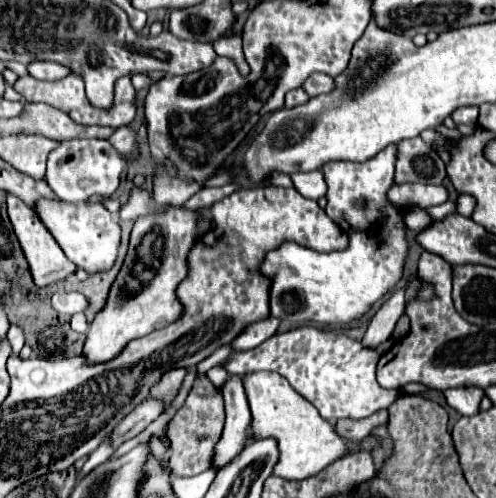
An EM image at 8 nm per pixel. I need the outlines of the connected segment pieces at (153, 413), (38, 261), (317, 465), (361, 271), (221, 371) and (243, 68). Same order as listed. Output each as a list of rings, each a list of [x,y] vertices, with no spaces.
[[[145,399],[145,403],[139,403],[137,409],[133,409],[121,423],[119,427],[115,427],[115,431],[111,433],[111,441],[115,447],[119,447],[123,441],[135,437],[137,433],[141,433],[151,421],[155,421],[165,409],[165,403],[161,399]]]
[[[7,195],[7,211],[9,211],[9,219],[13,223],[13,231],[25,251],[25,257],[29,261],[31,273],[33,273],[33,281],[37,283],[37,287],[47,287],[51,283],[57,283],[65,277],[69,277],[77,267],[65,257],[65,253],[61,251],[61,247],[57,245],[57,241],[53,239],[53,235],[47,231],[47,227],[43,225],[43,221],[39,219],[39,215],[27,207],[21,199],[17,199],[15,195]]]
[[[271,371],[253,373],[243,377],[243,383],[253,415],[253,435],[259,439],[275,437],[281,447],[281,459],[273,471],[273,475],[277,477],[289,481],[309,479],[319,475],[325,467],[329,467],[331,463],[335,463],[345,455],[361,453],[361,451],[371,453],[375,447],[381,445],[381,439],[377,435],[369,435],[357,443],[349,439],[341,439],[335,427],[329,421],[325,421],[307,399],[301,399],[301,395],[289,385],[289,381],[277,373]]]
[[[397,145],[385,147],[373,159],[365,163],[349,163],[349,161],[331,161],[323,167],[323,175],[327,181],[327,207],[325,213],[347,233],[349,245],[343,251],[319,253],[309,247],[301,247],[297,243],[285,243],[281,249],[275,249],[263,261],[263,273],[273,279],[271,283],[271,315],[289,321],[289,325],[299,327],[305,323],[333,325],[333,323],[349,323],[361,319],[375,303],[379,303],[387,293],[395,289],[395,285],[403,279],[405,259],[409,255],[407,227],[403,223],[405,209],[393,205],[387,199],[387,191],[395,185],[395,161],[397,161]]]
[[[217,365],[217,367],[211,367],[211,369],[207,371],[207,377],[209,377],[217,387],[221,387],[221,385],[225,383],[225,379],[229,377],[229,373],[227,373],[227,369],[225,369],[223,365]]]
[[[235,33],[225,35],[225,37],[217,39],[217,43],[213,43],[213,47],[219,57],[231,59],[237,65],[241,75],[249,75],[249,65],[245,61],[243,45],[241,45],[241,37],[239,35],[235,35]]]

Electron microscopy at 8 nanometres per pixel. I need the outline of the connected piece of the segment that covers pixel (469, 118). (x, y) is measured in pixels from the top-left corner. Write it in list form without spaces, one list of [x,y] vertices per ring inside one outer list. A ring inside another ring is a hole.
[[[463,107],[461,111],[453,111],[453,121],[457,123],[457,125],[471,125],[471,127],[475,127],[475,123],[477,123],[477,107]]]

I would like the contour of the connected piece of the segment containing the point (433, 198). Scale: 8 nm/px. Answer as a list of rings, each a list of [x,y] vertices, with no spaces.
[[[405,183],[393,187],[389,191],[389,199],[393,203],[405,203],[405,207],[433,207],[445,203],[449,197],[449,191],[443,185],[425,185],[425,183]]]

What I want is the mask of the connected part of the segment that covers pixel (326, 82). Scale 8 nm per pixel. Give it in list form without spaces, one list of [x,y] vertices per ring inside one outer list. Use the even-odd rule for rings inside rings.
[[[313,73],[305,83],[303,83],[303,89],[311,95],[311,97],[317,97],[321,93],[327,93],[327,91],[333,91],[335,89],[335,79],[325,75],[325,73]]]

